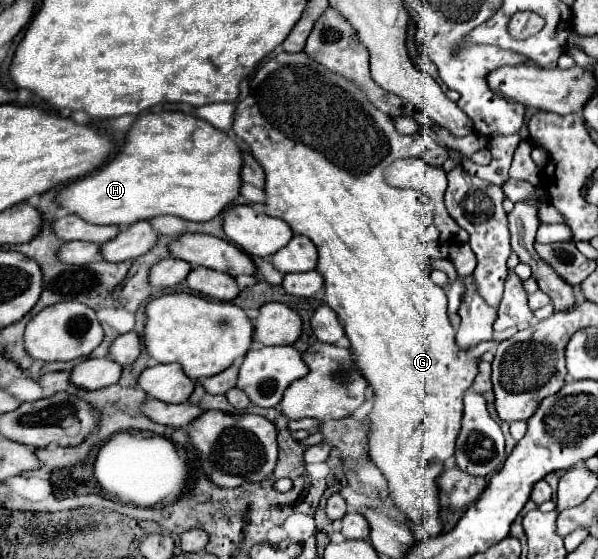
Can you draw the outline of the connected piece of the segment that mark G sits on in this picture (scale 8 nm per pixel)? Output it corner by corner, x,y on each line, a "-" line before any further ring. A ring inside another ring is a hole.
280,52
280,54
276,54
274,58
270,58
268,62
264,62
258,70
256,70
256,74
254,74
254,78
250,80
250,94
246,96
246,98
242,98
240,102
238,102
238,106
236,106
236,112
234,112
234,124
232,124
232,132
246,144
246,148
250,150
250,154
262,164
262,168
264,168
264,172
266,172
266,186
264,186
264,194
266,194
266,202
264,202
264,206
262,206
262,210
266,212
266,214
270,214
270,216
276,216
276,218
282,218
284,222
288,222
288,226
294,230
294,234
304,234
304,236
308,236
314,244
316,244
316,248
318,248
318,264
316,264
316,270
322,274
322,278
324,278
324,288
326,288
326,298
324,298
324,302
338,314
338,320
342,322
342,326
344,326
344,330
346,330
346,336
350,338
350,348
352,348
352,354
356,356
356,364
358,364
358,368
360,368
360,372
364,374
364,378
368,380
368,384
370,384
370,392
376,396
376,402
374,402
374,408
370,410
370,414
368,414
368,452
370,452
370,460
382,470
382,474
386,476
386,480
388,480
388,492
390,492
390,498
392,498
392,502
398,506
398,508
402,508
402,512
414,522
414,524
418,524
418,526
424,526
424,530
426,530
426,534
428,536
438,536
440,532
442,532
442,522
440,522
440,510
438,510
438,486
436,486
436,478
442,474
442,470
444,470
444,462
446,462
446,458
450,458
452,454
454,454
454,444
456,444
456,436
458,436
458,430
460,430
460,420
462,420
462,398
464,398
464,392
472,386
472,382
474,382
474,376
478,373
478,358
486,352
486,350
496,350
498,344
501,341
492,340
486,341
482,344
482,348
472,348
472,350
460,350
458,348
458,344
456,344
456,328
450,324
450,320
448,320
448,314
446,314
446,304
448,304
448,300
446,300
446,294
444,294
444,288
449,282
448,276
446,273
438,270
434,270
432,268
432,250
430,250
430,244
432,242
440,242
440,244
444,244
442,240
439,238
439,231
434,225
433,222
433,214
432,216
428,216
425,214
425,210
420,205
420,200
424,198
418,190
412,190
412,188
406,188
403,190
401,188
394,188
394,186
390,186
390,184
386,184
386,180
384,180
384,170
394,162
394,160
400,160
400,158
410,158
410,156
414,156
414,158
422,158
422,160
426,160
428,164
432,164
432,166
442,166
442,162
448,158
448,150
444,148
444,146
440,146
440,144
436,144
430,136
426,136
426,134
412,134
412,136
404,136
404,134
400,134
400,132
396,132
396,128
394,128
394,122
392,122
392,118
390,116
386,116
384,112
378,112
368,100
366,100
366,96
350,82
350,80
346,80
344,76
340,76
340,74
336,74
336,72
330,72
328,68
322,68
320,64
316,64
314,60
310,60
304,52
298,52
298,54
286,54
286,52

